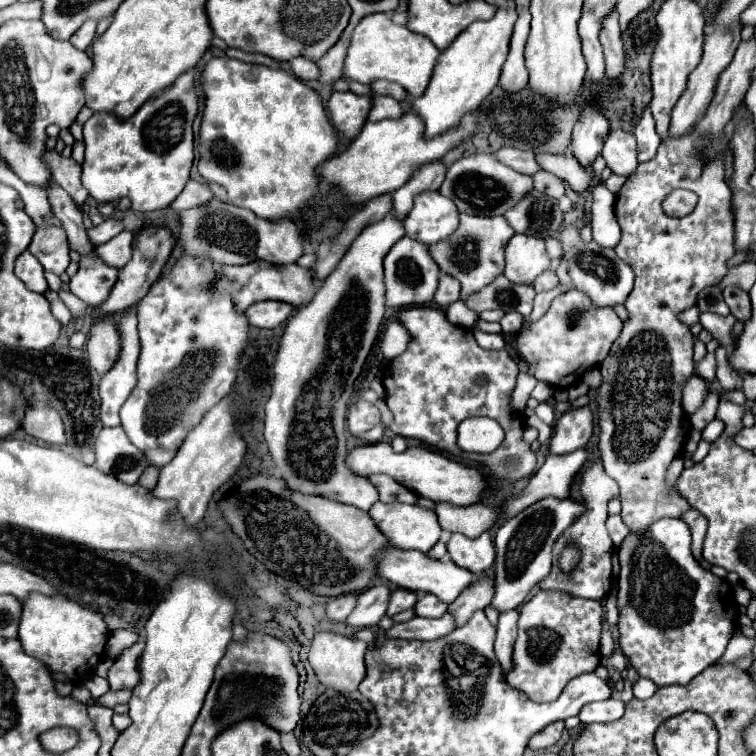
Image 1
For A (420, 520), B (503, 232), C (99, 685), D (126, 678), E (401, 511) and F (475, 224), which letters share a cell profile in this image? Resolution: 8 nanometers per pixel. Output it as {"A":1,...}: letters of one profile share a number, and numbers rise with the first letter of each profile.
{"A":1,"B":2,"C":3,"D":4,"E":1,"F":2}

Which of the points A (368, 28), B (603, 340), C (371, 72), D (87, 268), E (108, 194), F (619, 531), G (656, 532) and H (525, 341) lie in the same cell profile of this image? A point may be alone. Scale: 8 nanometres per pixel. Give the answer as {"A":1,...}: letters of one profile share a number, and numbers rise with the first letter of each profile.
{"A":1,"B":2,"C":1,"D":3,"E":4,"F":5,"G":6,"H":2}

